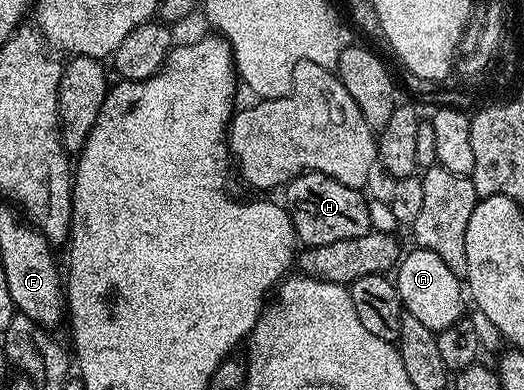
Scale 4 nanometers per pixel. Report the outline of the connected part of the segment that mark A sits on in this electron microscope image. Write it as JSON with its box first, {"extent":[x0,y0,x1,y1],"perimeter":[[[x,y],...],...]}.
{"extent":[393,248,465,332],"perimeter":[[[411,248],[402,255],[393,278],[399,289],[399,298],[403,301],[403,309],[408,314],[417,316],[425,328],[440,332],[454,326],[464,317],[463,298],[465,302],[465,286],[460,275],[449,272],[445,260],[437,256],[437,252],[429,252],[422,248]]]}

